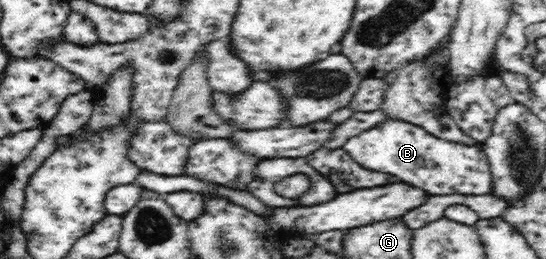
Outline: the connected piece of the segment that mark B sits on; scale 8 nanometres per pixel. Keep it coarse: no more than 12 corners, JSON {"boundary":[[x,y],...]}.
{"boundary":[[386,117],[344,149],[430,195],[492,194],[482,145]]}

